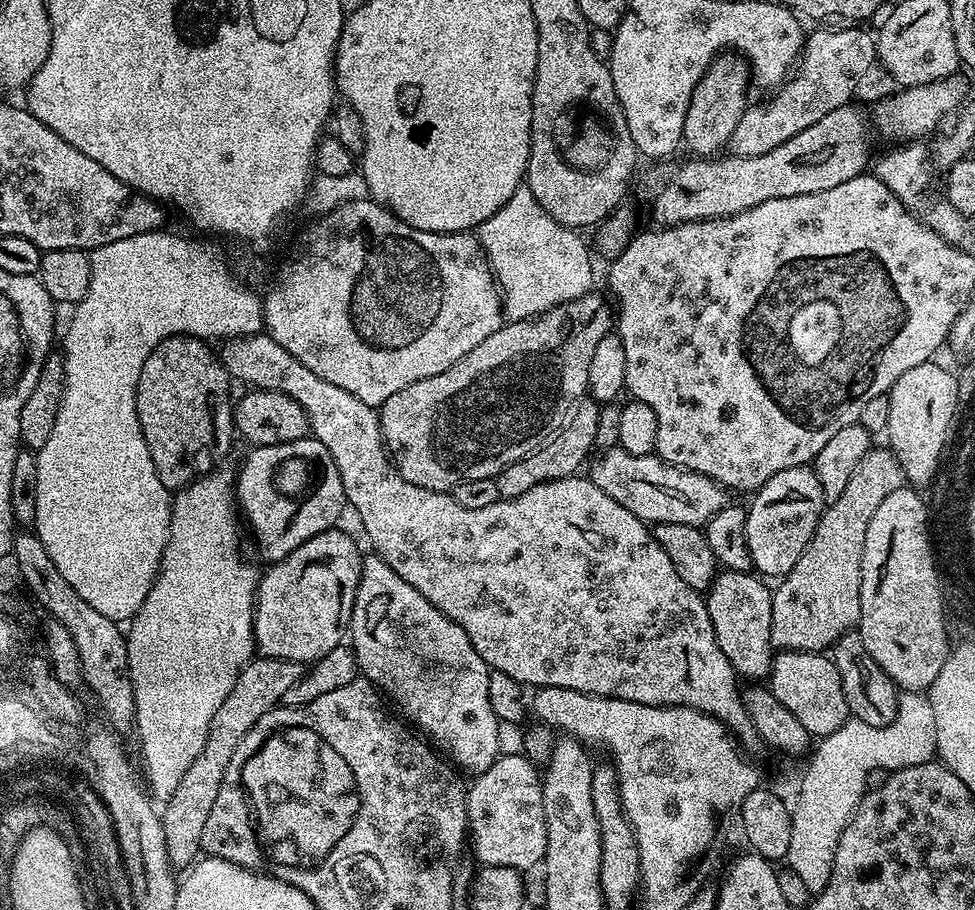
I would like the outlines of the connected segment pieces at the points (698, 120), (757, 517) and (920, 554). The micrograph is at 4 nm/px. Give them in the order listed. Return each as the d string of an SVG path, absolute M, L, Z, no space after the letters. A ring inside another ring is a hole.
M721 54L712 61L706 74L698 82L686 110L683 143L700 158L712 158L723 153L728 147L728 139L736 129L738 107L743 105L750 89L750 69L743 59L736 54Z
M811 467L778 470L774 478L756 489L751 500L752 505L746 508L748 517L744 529L752 567L764 578L786 577L794 570L794 562L802 558L802 550L806 550L826 507L822 486Z
M905 486L886 494L886 498L882 498L882 506L878 506L878 510L874 510L874 518L870 518L870 522L866 526L866 538L862 550L862 594L860 595L858 631L862 638L862 646L866 646L870 658L874 658L874 662L878 662L878 666L882 670L886 670L886 674L895 682L897 689L905 692L923 693L934 682L934 678L938 678L938 670L942 670L942 666L946 662L950 651L950 631L949 625L946 623L945 602L939 596L938 582L936 576L933 576L932 570L935 560L932 557L932 543L928 536L928 513L930 508L929 505L924 505L923 498L916 492L919 491L915 487Z

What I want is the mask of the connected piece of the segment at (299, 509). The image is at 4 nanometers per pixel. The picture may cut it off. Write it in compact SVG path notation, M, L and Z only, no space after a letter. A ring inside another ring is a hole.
M314 438L295 440L292 444L275 444L274 446L256 446L252 453L240 464L240 473L234 476L236 503L243 519L252 527L252 532L260 536L256 544L268 562L285 560L302 542L322 534L328 528L337 527L340 515L346 512L342 474L338 474L338 466L334 466L334 458L322 442ZM287 459L304 459L311 463L315 475L320 475L311 485L310 490L299 498L287 496L276 488L276 472L280 464Z

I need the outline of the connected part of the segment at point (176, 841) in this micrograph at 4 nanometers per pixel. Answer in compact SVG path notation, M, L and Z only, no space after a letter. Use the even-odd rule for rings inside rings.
M257 655L241 668L234 682L234 690L226 694L226 702L218 706L214 718L210 722L210 730L206 734L206 746L202 746L202 754L194 758L190 770L182 774L182 782L178 782L178 790L163 805L162 819L166 840L166 854L173 869L187 869L201 855L200 839L202 826L206 826L206 818L214 806L214 798L218 798L218 786L222 786L222 774L226 774L226 766L230 766L230 758L234 758L234 750L242 738L270 709L283 701L286 690L302 679L306 671L305 665L293 660L270 658Z

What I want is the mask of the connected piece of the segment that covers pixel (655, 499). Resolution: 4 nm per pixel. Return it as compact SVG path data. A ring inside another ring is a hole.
M617 446L605 448L599 455L600 457L597 460L595 457L591 461L590 469L592 468L592 472L590 471L590 479L596 483L598 490L610 494L610 498L614 498L614 502L622 502L622 506L626 506L626 510L630 510L630 514L634 514L649 525L681 524L682 526L700 528L707 525L708 521L714 518L714 514L718 514L718 510L722 510L729 503L729 493L723 484L719 484L718 481L711 480L710 477L697 472L667 464L665 460L660 459L655 454L651 456L630 454Z

